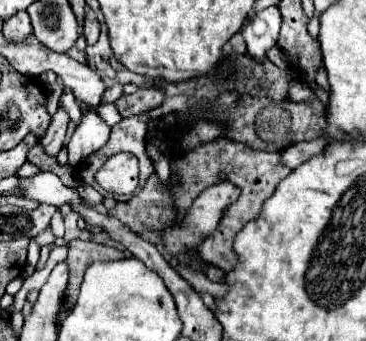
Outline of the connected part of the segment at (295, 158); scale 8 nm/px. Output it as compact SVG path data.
M319 137L315 141L309 141L309 143L297 143L293 147L289 147L285 153L283 153L283 163L291 169L299 167L303 161L309 161L311 157L323 153L327 147L327 137Z

